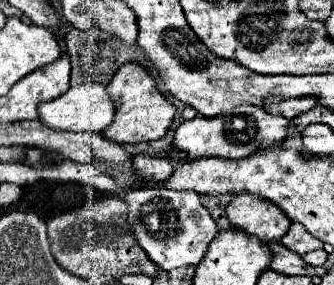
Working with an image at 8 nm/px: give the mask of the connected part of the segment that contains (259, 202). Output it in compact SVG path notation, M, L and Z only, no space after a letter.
M252 193L234 195L226 207L230 223L262 241L280 241L288 231L290 219L274 203Z

